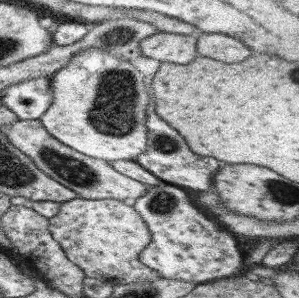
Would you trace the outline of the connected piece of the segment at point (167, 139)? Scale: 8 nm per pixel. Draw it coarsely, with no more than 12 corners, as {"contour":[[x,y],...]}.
{"contour":[[147,107],[147,149],[135,160],[165,183],[213,190],[220,162],[190,152]]}

